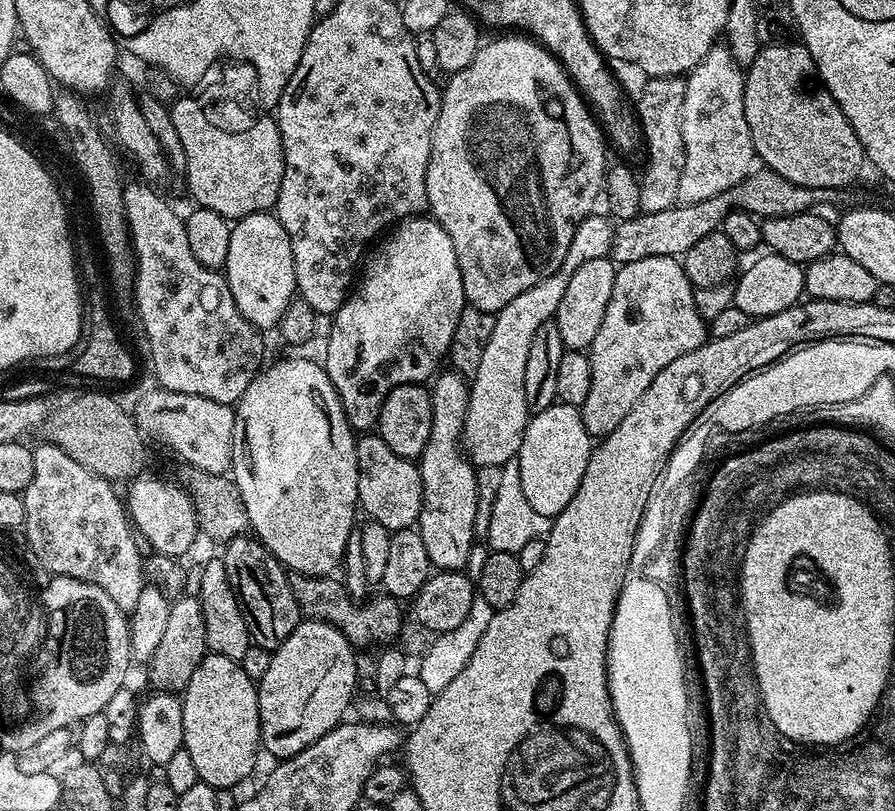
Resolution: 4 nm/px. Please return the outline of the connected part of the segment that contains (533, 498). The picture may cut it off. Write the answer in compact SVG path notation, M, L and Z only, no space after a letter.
M557 402L539 409L529 419L520 453L515 459L520 467L522 491L538 514L555 518L570 506L570 498L578 494L582 474L586 474L586 462L590 462L593 447L594 438L586 430L575 404Z

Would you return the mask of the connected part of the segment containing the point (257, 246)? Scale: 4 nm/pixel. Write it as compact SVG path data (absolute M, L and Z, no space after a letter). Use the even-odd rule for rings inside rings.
M255 212L232 224L230 251L226 254L222 275L230 286L230 294L234 294L234 306L238 306L246 322L261 330L279 325L297 290L290 238L275 214Z

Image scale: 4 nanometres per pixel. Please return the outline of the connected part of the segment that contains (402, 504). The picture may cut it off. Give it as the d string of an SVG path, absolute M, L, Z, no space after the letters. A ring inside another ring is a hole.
M364 434L356 442L358 462L358 504L376 524L388 528L389 533L413 527L420 519L424 491L420 469L409 457L394 454L379 434Z

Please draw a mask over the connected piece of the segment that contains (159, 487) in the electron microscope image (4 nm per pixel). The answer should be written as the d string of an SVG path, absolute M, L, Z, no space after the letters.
M150 476L139 477L129 485L126 507L133 527L141 537L150 542L155 553L172 556L168 558L180 558L176 556L191 548L200 531L192 499L179 483L170 482L156 480Z

